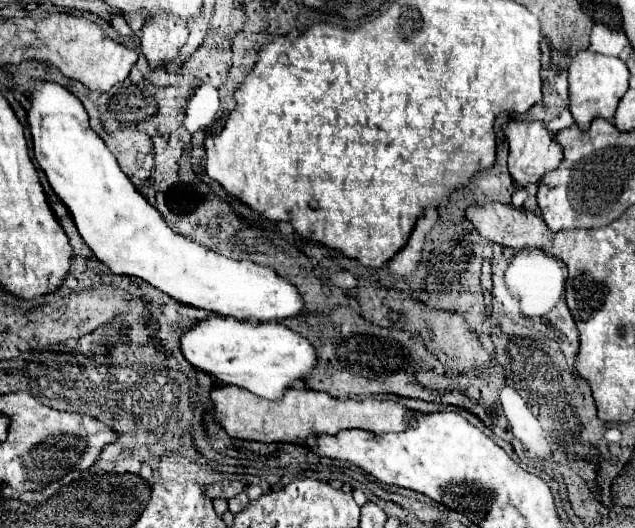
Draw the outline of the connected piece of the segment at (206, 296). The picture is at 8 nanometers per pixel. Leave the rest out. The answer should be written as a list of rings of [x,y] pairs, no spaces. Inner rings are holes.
[[[37,84],[37,92],[33,92],[27,116],[33,134],[33,154],[39,168],[45,172],[47,182],[57,194],[57,198],[71,212],[73,222],[83,240],[87,242],[87,246],[103,264],[109,266],[113,274],[141,278],[181,304],[195,306],[219,316],[233,316],[237,320],[253,318],[259,322],[269,322],[297,316],[297,312],[301,312],[301,294],[295,290],[291,282],[277,276],[271,268],[257,266],[247,260],[231,260],[173,232],[165,224],[161,214],[139,194],[139,190],[123,174],[105,142],[89,128],[89,118],[85,116],[81,102],[67,88],[61,88],[59,84]]]

